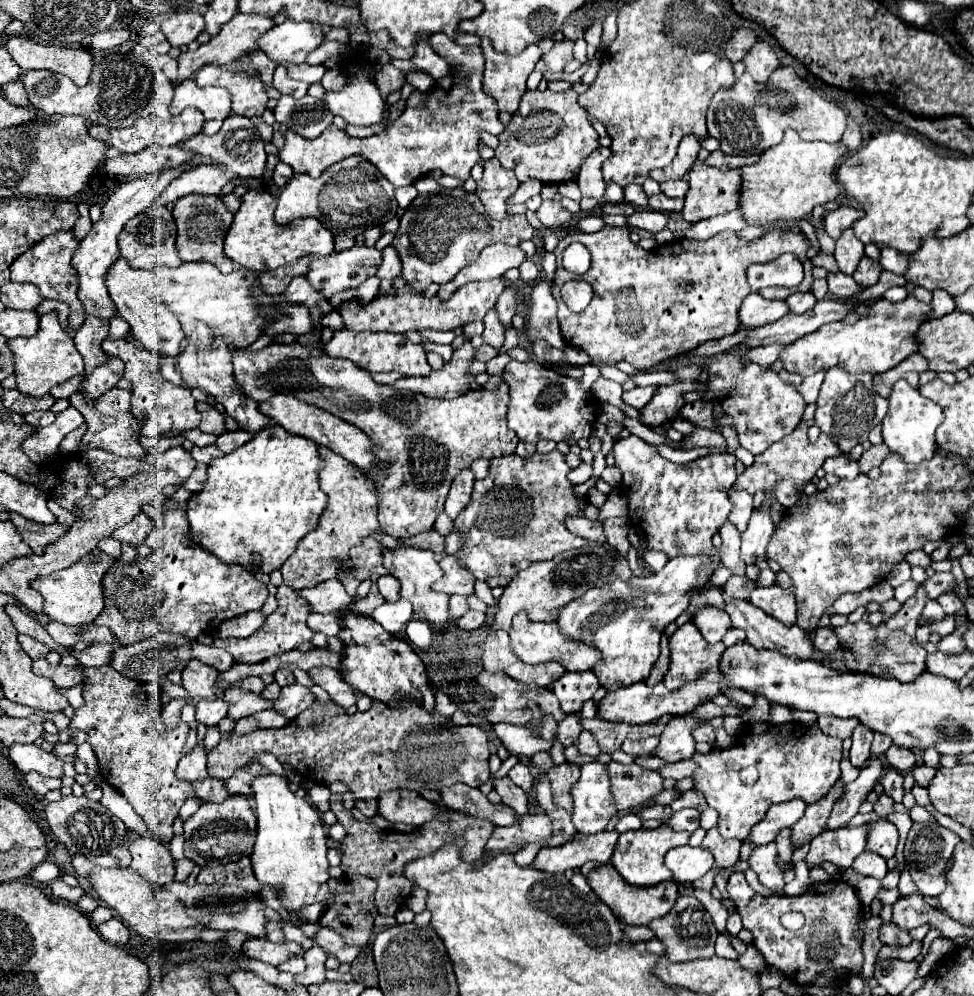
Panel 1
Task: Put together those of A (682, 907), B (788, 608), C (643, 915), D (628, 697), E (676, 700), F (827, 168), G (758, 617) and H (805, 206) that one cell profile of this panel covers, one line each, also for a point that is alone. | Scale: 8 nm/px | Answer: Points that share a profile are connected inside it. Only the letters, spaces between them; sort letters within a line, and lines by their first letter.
A
B
C
D E
F H
G

